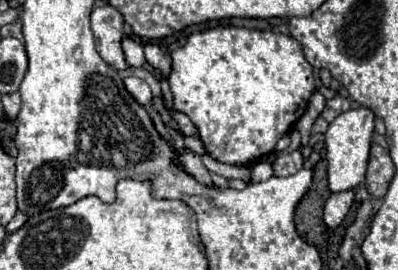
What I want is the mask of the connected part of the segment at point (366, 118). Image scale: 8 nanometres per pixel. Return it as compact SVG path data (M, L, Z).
M359 107L349 109L341 113L327 129L325 133L325 149L327 149L327 181L331 193L341 193L355 189L359 183L365 181L367 171L367 159L369 159L369 147L371 147L371 135L373 135L373 111Z

